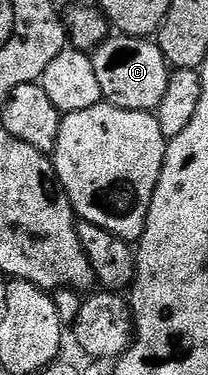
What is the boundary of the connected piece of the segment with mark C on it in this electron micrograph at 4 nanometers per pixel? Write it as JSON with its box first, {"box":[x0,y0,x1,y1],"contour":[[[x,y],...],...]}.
{"box":[92,35,172,113],"contour":[[[111,35],[93,50],[92,67],[96,67],[96,76],[105,104],[115,105],[124,111],[141,113],[157,111],[160,99],[164,99],[164,91],[168,87],[172,72],[157,40],[125,35]]]}

